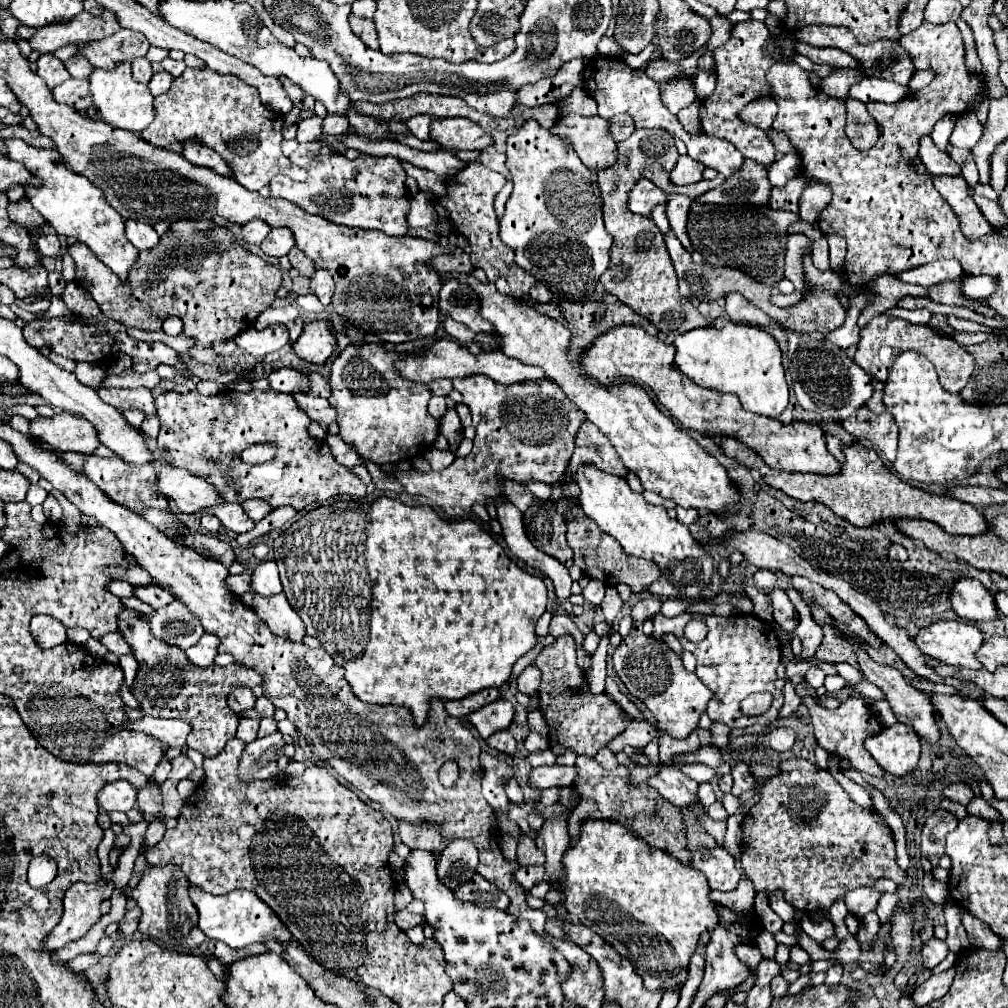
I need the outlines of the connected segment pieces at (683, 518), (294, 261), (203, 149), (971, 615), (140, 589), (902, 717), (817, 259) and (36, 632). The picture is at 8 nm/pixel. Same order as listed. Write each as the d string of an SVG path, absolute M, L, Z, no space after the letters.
M677 506L675 510L677 510L677 520L679 520L681 524L685 524L685 526L691 526L691 524L697 522L697 518L699 518L699 512L697 512L697 510L683 510L681 506Z
M291 250L289 254L287 254L287 258L289 258L289 262L291 262L291 266L303 276L303 278L311 278L313 274L315 274L315 266L311 266L311 260L301 252L301 250Z
M197 138L185 140L181 154L183 154L191 164L195 164L195 166L207 166L207 168L215 170L217 174L231 176L231 168L227 166L227 162L223 162L223 158L221 158L215 150L211 150L211 148L205 146L203 142L199 142Z
M973 578L955 582L955 590L951 592L951 604L953 610L965 620L993 622L999 618L999 610L991 592L979 580Z
M149 584L149 586L133 586L133 596L139 598L141 602L149 604L153 610L163 608L163 606L167 606L173 600L173 596L167 590L159 588L155 584Z
M857 650L857 654L859 654L859 670L861 670L863 678L865 678L867 682L879 686L879 688L885 692L885 698L887 698L887 702L891 704L891 708L893 708L897 720L899 720L901 724L913 726L919 736L923 736L923 738L927 738L931 744L935 744L935 742L939 740L939 728L937 728L937 724L935 724L935 714L933 714L933 704L931 704L929 694L925 694L925 692L917 690L915 686L907 684L905 678L903 678L903 674L901 674L899 670L895 670L895 668L891 668L891 666L883 666L883 664L873 662L873 660L867 656L867 652Z
M819 238L819 240L813 242L811 258L813 258L813 264L819 270L829 270L829 250L827 250L827 240L825 238Z
M33 616L29 624L29 632L33 640L37 642L39 648L47 650L57 644L63 644L67 640L65 636L65 626L57 618L47 618L47 616Z

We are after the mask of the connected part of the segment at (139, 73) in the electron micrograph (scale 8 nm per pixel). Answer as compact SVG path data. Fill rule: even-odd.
M137 58L135 62L131 62L131 70L133 70L135 82L141 82L141 84L147 84L151 80L151 76L153 76L151 62L147 58Z

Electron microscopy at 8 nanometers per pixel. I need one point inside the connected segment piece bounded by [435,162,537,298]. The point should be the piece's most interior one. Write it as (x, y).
(469, 196)

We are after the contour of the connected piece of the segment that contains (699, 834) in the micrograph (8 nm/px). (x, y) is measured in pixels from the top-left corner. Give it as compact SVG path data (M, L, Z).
M691 806L685 812L687 826L687 842L693 854L693 866L701 870L711 886L711 890L729 892L735 890L741 878L741 872L735 868L733 858L717 846L717 842L695 822L695 816L703 812L703 806Z

